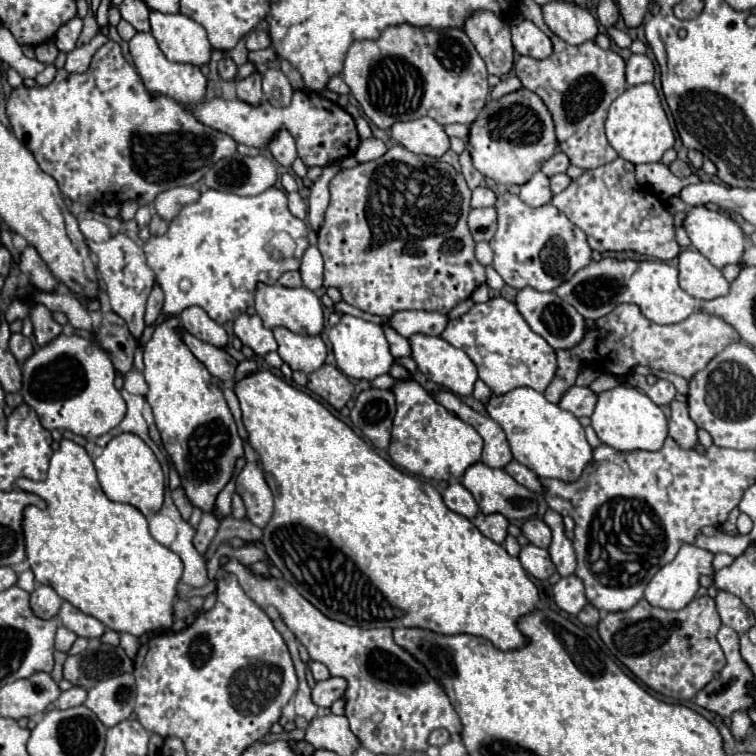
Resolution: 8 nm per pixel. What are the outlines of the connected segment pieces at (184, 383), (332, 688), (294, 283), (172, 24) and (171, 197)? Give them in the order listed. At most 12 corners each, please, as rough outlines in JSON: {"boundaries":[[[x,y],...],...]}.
{"boundaries":[[[178,316],[144,350],[146,400],[194,506],[244,444]],[[332,676],[312,688],[312,700],[330,708],[346,692],[346,680]],[[286,272],[278,280],[280,286],[302,286],[300,272]],[[150,12],[168,60],[204,66],[206,30],[184,14]],[[192,186],[170,188],[154,200],[162,220],[170,222],[184,204],[200,198]]]}

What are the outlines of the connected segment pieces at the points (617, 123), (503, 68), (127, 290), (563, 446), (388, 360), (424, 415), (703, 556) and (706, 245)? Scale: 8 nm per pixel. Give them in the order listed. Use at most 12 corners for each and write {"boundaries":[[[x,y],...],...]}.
{"boundaries":[[[654,84],[612,102],[606,137],[632,164],[662,160],[674,132]],[[474,12],[464,32],[488,66],[506,76],[514,64],[508,24]],[[126,234],[88,242],[112,310],[140,338],[154,272]],[[534,388],[484,404],[512,456],[576,480],[592,460],[578,418]],[[342,314],[328,328],[338,368],[374,380],[394,364],[380,324]],[[418,382],[394,388],[392,462],[460,480],[480,434]],[[684,544],[662,566],[644,598],[664,610],[684,608],[714,576],[714,554]],[[706,206],[686,208],[692,246],[716,268],[738,264],[744,232]]]}

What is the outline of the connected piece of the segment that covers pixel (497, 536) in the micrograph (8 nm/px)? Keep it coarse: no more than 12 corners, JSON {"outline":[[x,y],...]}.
{"outline":[[478,514],[474,526],[502,544],[508,520],[502,514]]}

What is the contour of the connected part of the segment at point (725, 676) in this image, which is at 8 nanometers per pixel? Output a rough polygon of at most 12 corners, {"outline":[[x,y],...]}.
{"outline":[[722,624],[716,638],[728,664],[696,694],[698,706],[732,716],[754,706],[752,670],[740,638]]}

